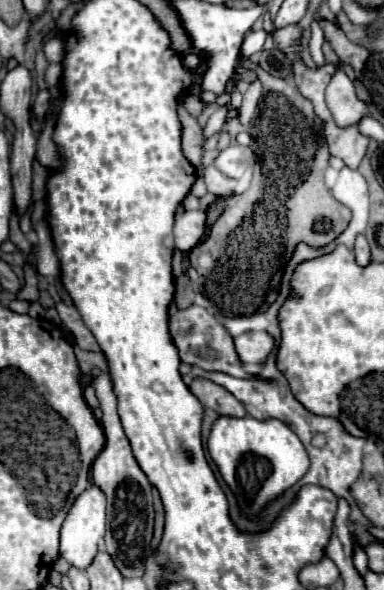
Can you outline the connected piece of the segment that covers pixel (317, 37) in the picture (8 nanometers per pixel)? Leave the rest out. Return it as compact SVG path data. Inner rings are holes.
M314 19L311 23L311 37L310 43L308 43L308 49L310 49L310 55L312 55L312 61L316 63L316 67L322 67L322 65L326 65L326 59L324 59L324 55L322 55L322 43L324 43L324 33L322 33L322 29L320 29L320 25L318 25L318 21Z

